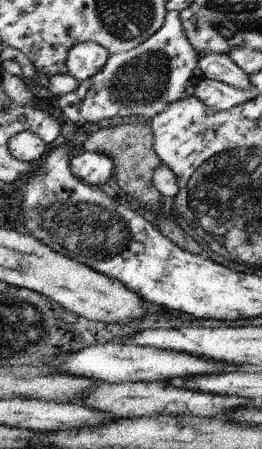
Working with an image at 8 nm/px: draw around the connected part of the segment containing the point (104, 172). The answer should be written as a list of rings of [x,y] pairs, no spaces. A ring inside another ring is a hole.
[[[85,151],[75,156],[68,165],[79,180],[91,186],[100,186],[113,177],[115,160],[103,153]]]

